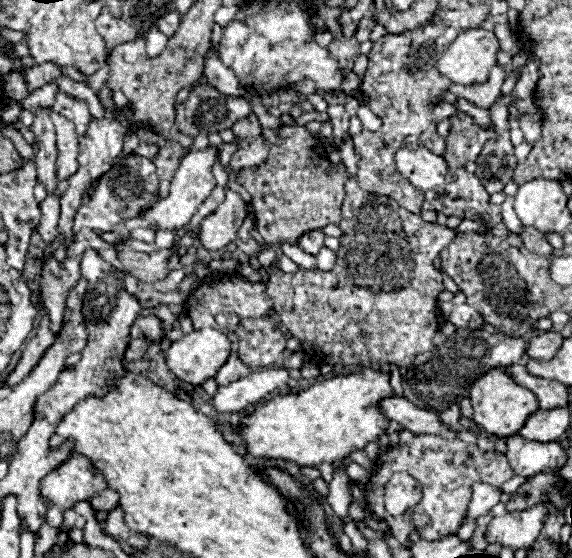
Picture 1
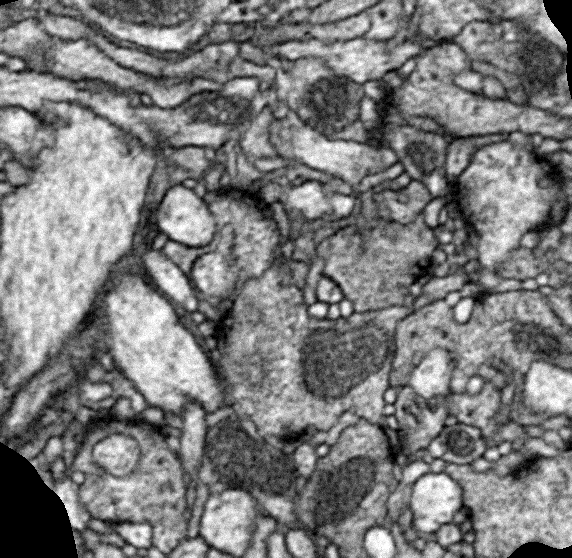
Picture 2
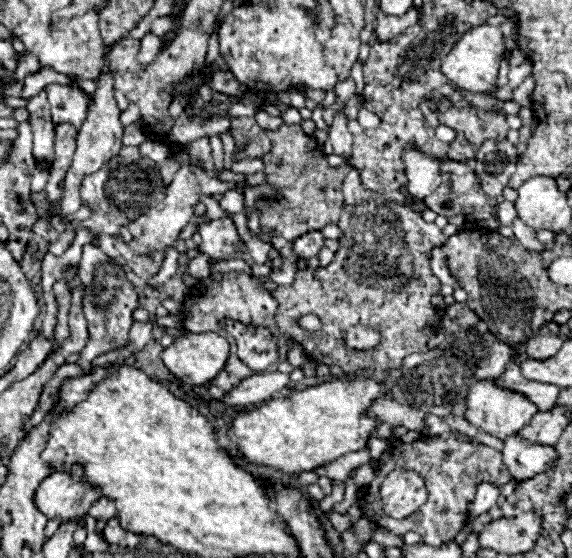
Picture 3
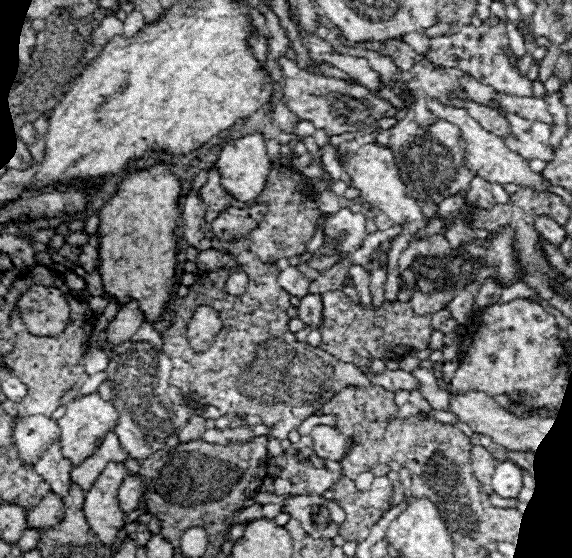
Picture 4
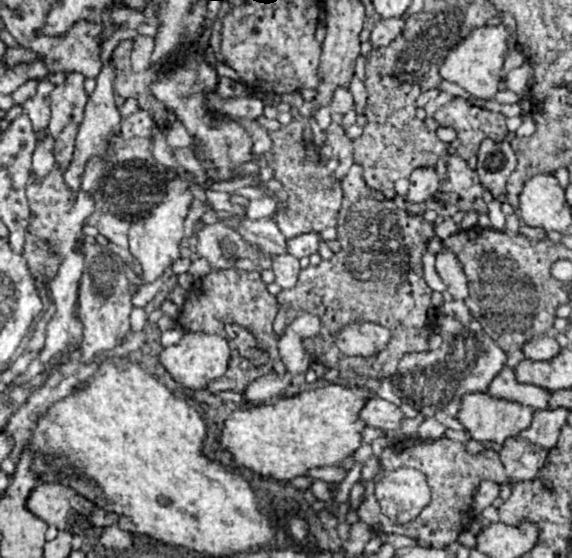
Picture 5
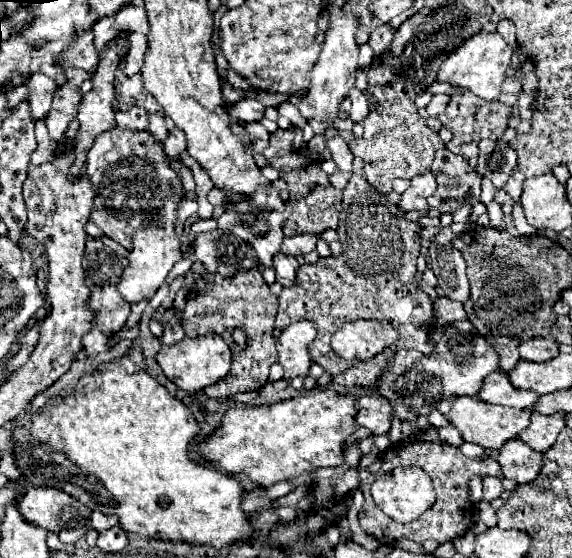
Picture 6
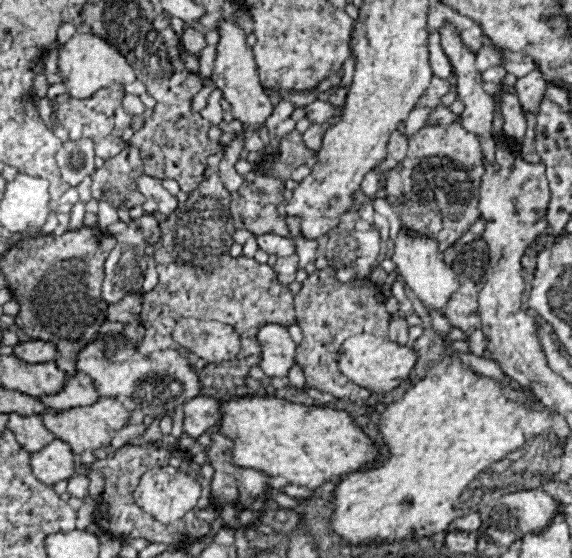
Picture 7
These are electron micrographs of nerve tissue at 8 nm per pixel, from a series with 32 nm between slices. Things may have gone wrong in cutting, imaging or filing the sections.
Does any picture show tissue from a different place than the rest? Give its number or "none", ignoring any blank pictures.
none

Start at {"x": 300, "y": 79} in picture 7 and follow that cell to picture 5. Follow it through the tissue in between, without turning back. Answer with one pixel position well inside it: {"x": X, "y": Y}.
{"x": 269, "y": 42}

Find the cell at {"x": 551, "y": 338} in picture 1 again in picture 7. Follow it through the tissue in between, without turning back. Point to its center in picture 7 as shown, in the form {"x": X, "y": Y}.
{"x": 34, "y": 351}

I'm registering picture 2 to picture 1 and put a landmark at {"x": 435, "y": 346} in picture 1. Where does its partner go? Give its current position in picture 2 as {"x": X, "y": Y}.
{"x": 267, "y": 441}

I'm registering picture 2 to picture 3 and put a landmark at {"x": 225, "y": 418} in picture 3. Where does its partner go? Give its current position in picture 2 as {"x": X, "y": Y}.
{"x": 135, "y": 263}

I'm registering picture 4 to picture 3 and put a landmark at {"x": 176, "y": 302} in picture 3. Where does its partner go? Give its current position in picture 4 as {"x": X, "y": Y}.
{"x": 304, "y": 168}

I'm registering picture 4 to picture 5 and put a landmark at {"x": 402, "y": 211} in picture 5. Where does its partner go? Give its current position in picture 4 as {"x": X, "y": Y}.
{"x": 308, "y": 412}

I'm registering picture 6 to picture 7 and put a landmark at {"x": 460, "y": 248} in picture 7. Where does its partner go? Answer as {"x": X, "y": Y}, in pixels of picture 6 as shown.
{"x": 111, "y": 248}

